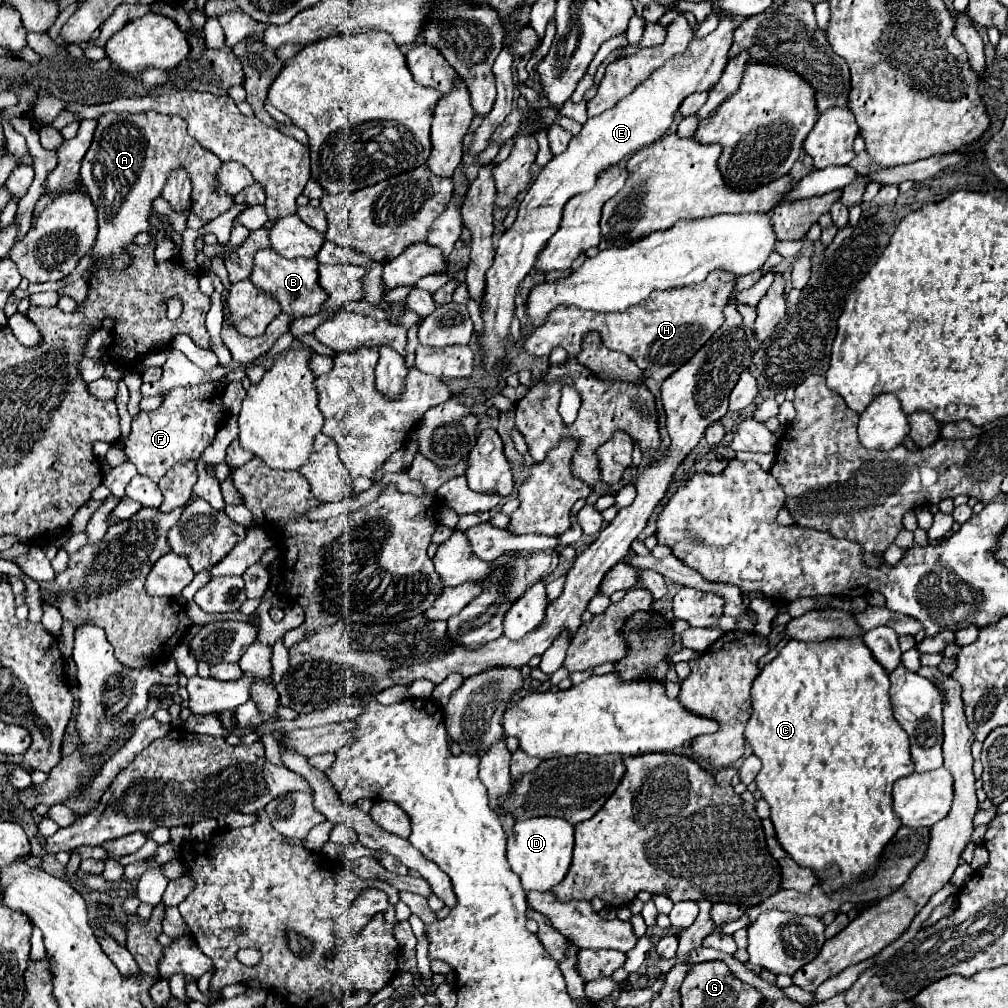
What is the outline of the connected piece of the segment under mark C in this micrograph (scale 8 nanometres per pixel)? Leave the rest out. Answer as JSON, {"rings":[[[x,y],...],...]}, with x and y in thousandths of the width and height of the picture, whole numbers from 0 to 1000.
{"rings":[[[864,623],[856,635],[850,631],[818,637],[783,635],[771,653],[753,667],[745,683],[747,710],[741,716],[739,734],[757,756],[749,772],[751,782],[765,800],[765,815],[777,843],[793,859],[807,861],[818,875],[818,885],[866,863],[876,839],[894,819],[884,802],[884,782],[888,774],[906,768],[906,756],[902,732],[890,718],[882,696],[880,667],[890,663],[892,655],[892,631],[884,623]]]}

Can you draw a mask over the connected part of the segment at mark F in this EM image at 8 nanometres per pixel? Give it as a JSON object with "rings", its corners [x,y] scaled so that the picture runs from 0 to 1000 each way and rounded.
{"rings":[[[211,381],[176,383],[162,393],[162,401],[156,407],[138,409],[130,419],[130,431],[124,440],[126,454],[136,462],[136,470],[158,478],[160,472],[178,456],[195,456],[201,446],[211,438],[219,419],[223,417],[223,405],[217,387]]]}

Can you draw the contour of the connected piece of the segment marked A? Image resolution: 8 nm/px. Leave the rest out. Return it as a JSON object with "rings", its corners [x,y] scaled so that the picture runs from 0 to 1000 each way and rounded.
{"rings":[[[152,109],[138,113],[102,113],[78,169],[82,183],[96,204],[98,218],[96,242],[90,250],[94,260],[88,266],[88,272],[82,274],[86,282],[92,280],[94,268],[104,258],[110,258],[110,270],[122,270],[128,266],[130,252],[126,246],[134,242],[134,236],[140,230],[148,232],[152,200],[160,194],[170,169],[182,167],[188,173],[191,183],[191,212],[195,212],[201,220],[209,220],[231,206],[231,194],[215,190],[215,171],[219,163],[221,161],[211,151],[199,147],[199,143],[186,133],[186,123],[178,115],[156,113]]]}

